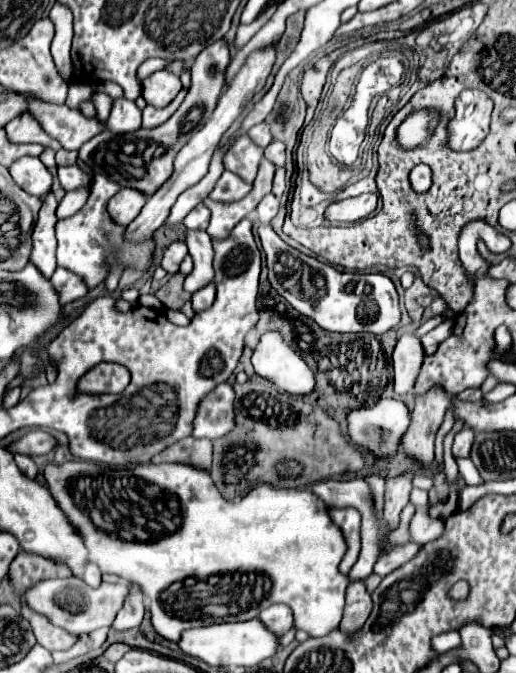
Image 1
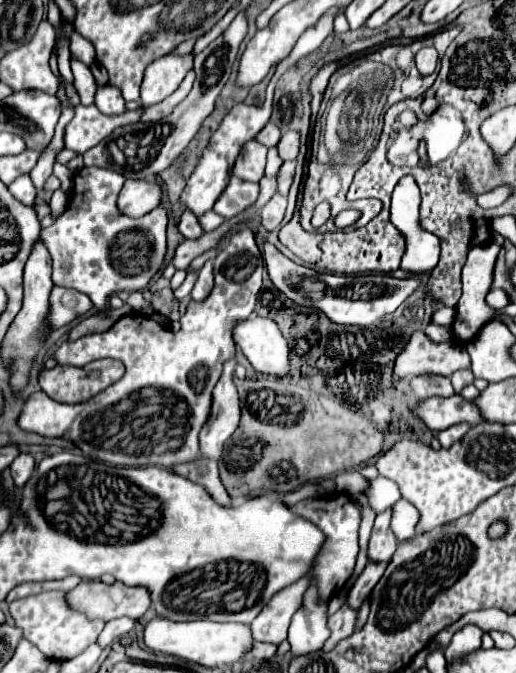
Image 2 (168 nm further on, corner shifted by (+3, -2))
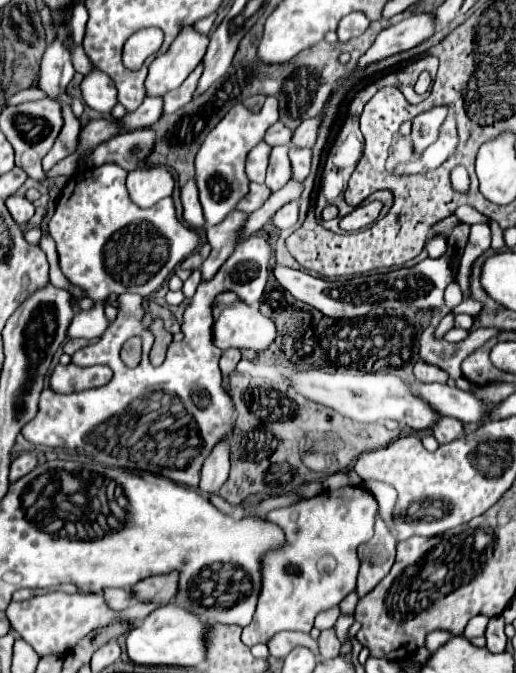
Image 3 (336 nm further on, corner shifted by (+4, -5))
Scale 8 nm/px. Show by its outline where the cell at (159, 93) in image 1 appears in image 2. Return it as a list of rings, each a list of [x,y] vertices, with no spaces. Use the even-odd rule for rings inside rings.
[[[168,53],[152,61],[146,67],[146,75],[142,81],[140,103],[144,107],[150,107],[166,99],[170,93],[174,93],[182,83],[182,79],[186,77],[186,73],[192,69],[192,63],[194,63],[194,53],[188,55]]]

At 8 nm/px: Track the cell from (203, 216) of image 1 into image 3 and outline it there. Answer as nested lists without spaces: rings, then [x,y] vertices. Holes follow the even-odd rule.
[[[233,210],[223,222],[219,222],[217,226],[207,226],[205,228],[205,236],[207,236],[207,242],[211,244],[211,254],[209,258],[203,262],[201,266],[201,276],[203,280],[211,280],[217,270],[223,266],[223,262],[229,258],[229,254],[233,252],[235,248],[235,240],[237,240],[237,234],[245,222],[245,214],[243,212],[237,212]]]

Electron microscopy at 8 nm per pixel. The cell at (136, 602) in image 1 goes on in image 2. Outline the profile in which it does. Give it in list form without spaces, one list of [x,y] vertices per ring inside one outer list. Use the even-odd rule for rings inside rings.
[[[114,619],[114,621],[108,621],[96,643],[98,643],[102,649],[106,649],[106,647],[110,647],[114,641],[118,641],[120,637],[128,635],[128,633],[132,631],[132,627],[134,627],[134,621],[132,621],[132,619]]]

